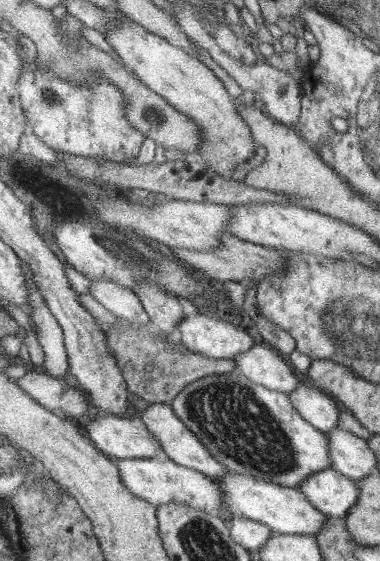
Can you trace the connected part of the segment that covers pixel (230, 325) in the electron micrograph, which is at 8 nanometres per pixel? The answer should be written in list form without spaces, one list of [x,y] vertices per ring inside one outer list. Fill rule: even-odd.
[[[200,309],[179,323],[176,336],[191,351],[216,358],[235,359],[255,346],[254,338],[239,328],[235,319],[220,320]]]

